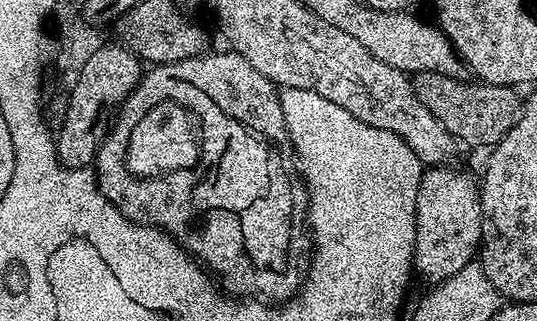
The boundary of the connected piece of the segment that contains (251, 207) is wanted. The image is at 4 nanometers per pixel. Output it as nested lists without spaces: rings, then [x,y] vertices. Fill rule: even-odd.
[[[229,49],[226,52],[226,55],[206,53],[174,63],[158,63],[150,66],[142,74],[141,80],[137,82],[137,88],[117,108],[110,129],[105,134],[105,140],[101,142],[101,148],[97,151],[95,160],[97,184],[107,197],[107,201],[114,203],[131,221],[164,231],[168,238],[177,240],[186,251],[200,257],[210,268],[213,266],[221,274],[220,286],[226,292],[234,296],[245,295],[241,297],[281,303],[292,300],[293,296],[300,292],[311,262],[310,252],[308,255],[307,252],[301,251],[305,247],[304,241],[293,239],[307,227],[307,187],[295,162],[293,142],[289,140],[287,133],[287,121],[283,121],[283,105],[277,84],[263,77],[263,73],[259,73],[259,69],[251,65],[251,61],[247,61],[236,51]]]

